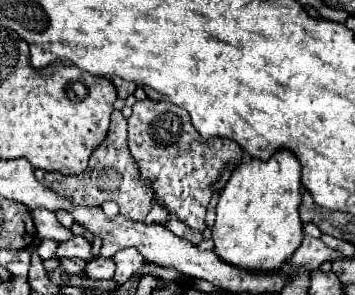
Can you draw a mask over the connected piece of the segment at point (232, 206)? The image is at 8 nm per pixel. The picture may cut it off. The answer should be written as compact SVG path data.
M286 148L276 150L270 160L252 158L238 164L216 206L214 252L224 262L246 270L280 270L304 236L298 212L300 202L300 162Z

